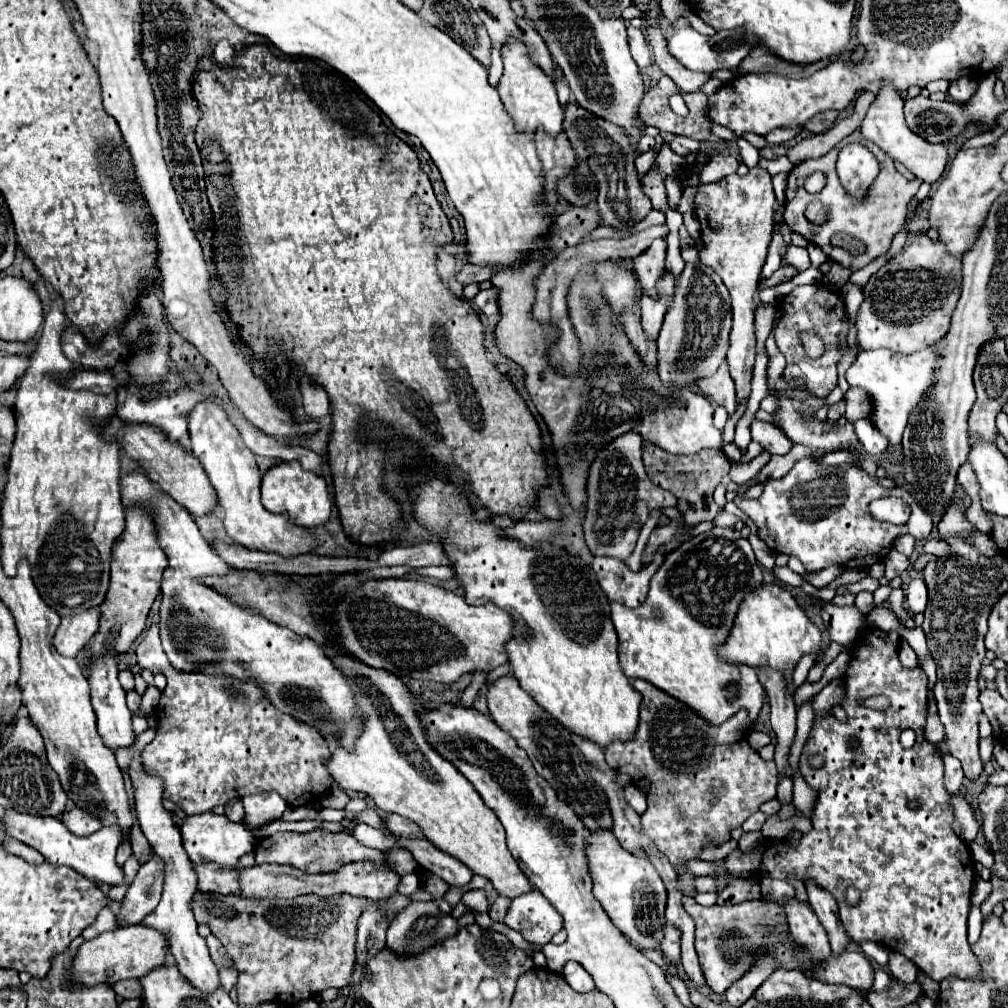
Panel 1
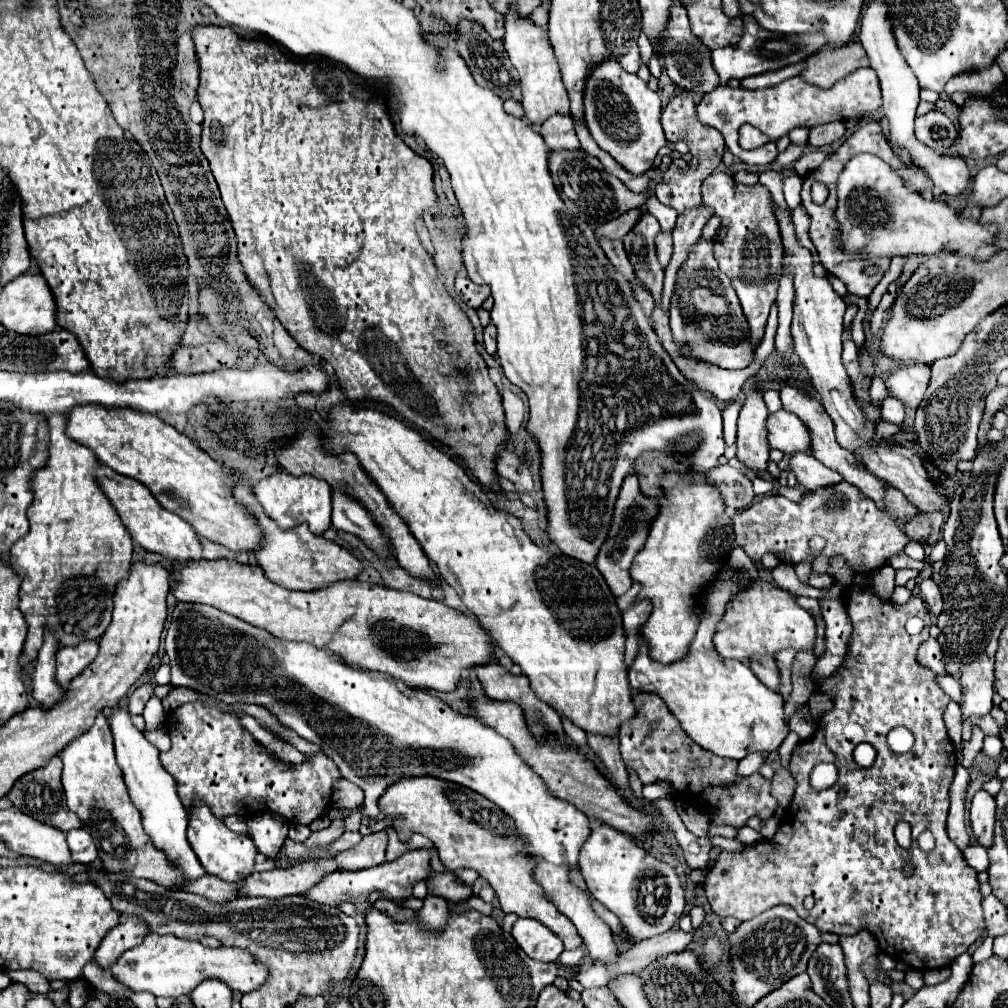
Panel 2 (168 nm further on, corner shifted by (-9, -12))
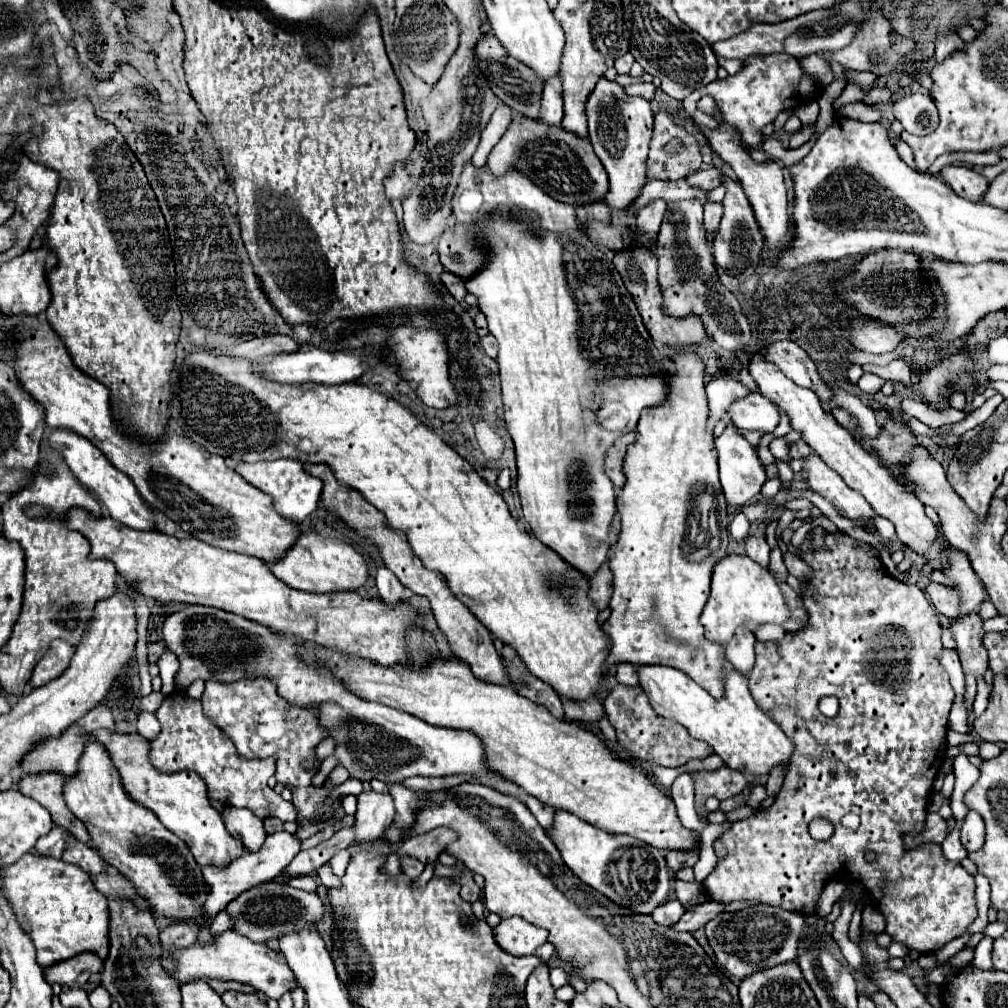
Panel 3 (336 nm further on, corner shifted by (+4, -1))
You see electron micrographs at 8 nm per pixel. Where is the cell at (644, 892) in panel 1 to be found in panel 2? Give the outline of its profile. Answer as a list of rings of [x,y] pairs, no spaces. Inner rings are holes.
[[[599,826],[591,832],[589,840],[581,848],[579,866],[593,898],[619,918],[633,942],[671,930],[683,914],[685,898],[675,870],[657,860],[655,868],[651,868],[649,854],[629,836],[611,826]]]

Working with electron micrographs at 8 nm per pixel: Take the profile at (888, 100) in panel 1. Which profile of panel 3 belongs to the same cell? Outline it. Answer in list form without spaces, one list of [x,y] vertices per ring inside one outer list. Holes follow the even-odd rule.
[[[954,165],[944,167],[940,171],[940,177],[954,189],[956,195],[960,195],[968,201],[974,201],[974,203],[982,201],[982,193],[986,193],[986,189],[990,185],[990,181],[984,175],[980,175],[968,167],[954,167]]]

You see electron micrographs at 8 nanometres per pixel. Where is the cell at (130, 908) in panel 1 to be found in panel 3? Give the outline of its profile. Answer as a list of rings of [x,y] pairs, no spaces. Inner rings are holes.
[[[80,953],[76,957],[46,967],[44,977],[50,985],[58,983],[66,987],[82,987],[90,979],[90,975],[102,971],[102,965],[104,961],[94,953]]]

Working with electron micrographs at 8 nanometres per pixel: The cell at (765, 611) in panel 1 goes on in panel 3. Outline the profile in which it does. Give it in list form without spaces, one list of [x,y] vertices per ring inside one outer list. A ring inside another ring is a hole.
[[[726,555],[722,561],[718,561],[712,573],[712,593],[700,617],[704,635],[710,641],[726,645],[738,627],[754,629],[764,623],[782,625],[788,615],[790,611],[784,603],[778,583],[768,569],[760,567],[746,555]]]

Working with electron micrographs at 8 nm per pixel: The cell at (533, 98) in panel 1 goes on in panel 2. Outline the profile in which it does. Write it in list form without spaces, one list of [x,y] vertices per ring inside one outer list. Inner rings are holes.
[[[507,12],[503,44],[511,58],[511,64],[519,72],[519,84],[521,84],[521,92],[523,92],[521,106],[525,110],[525,118],[531,124],[543,124],[553,114],[569,114],[567,90],[561,82],[561,70],[555,60],[551,42],[547,38],[547,30],[531,24],[529,18],[519,16],[517,12]]]

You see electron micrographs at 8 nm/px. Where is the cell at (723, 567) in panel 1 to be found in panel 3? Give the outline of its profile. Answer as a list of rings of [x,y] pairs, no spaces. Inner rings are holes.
[[[642,665],[638,667],[638,675],[640,687],[646,691],[654,711],[684,725],[694,739],[708,743],[726,767],[750,775],[770,775],[770,771],[776,767],[786,771],[794,743],[756,705],[748,689],[748,679],[742,673],[734,669],[726,671],[726,693],[720,701],[716,701],[706,689],[674,667]]]

